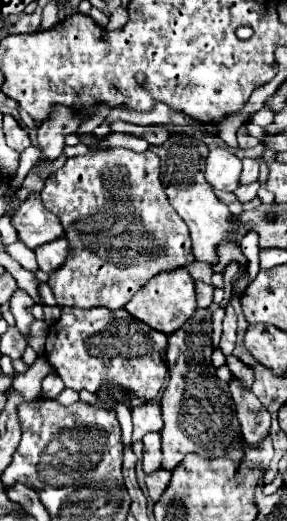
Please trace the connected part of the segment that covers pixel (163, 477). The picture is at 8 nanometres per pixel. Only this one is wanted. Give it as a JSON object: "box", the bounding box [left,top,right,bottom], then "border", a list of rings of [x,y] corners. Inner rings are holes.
{"box":[145,468,171,500],"border":[[[161,468],[161,470],[157,470],[157,472],[151,472],[151,474],[145,478],[145,484],[147,484],[147,488],[149,488],[151,500],[159,500],[161,490],[165,490],[165,484],[169,484],[169,476],[171,476],[171,472],[167,472],[165,468]]]}

